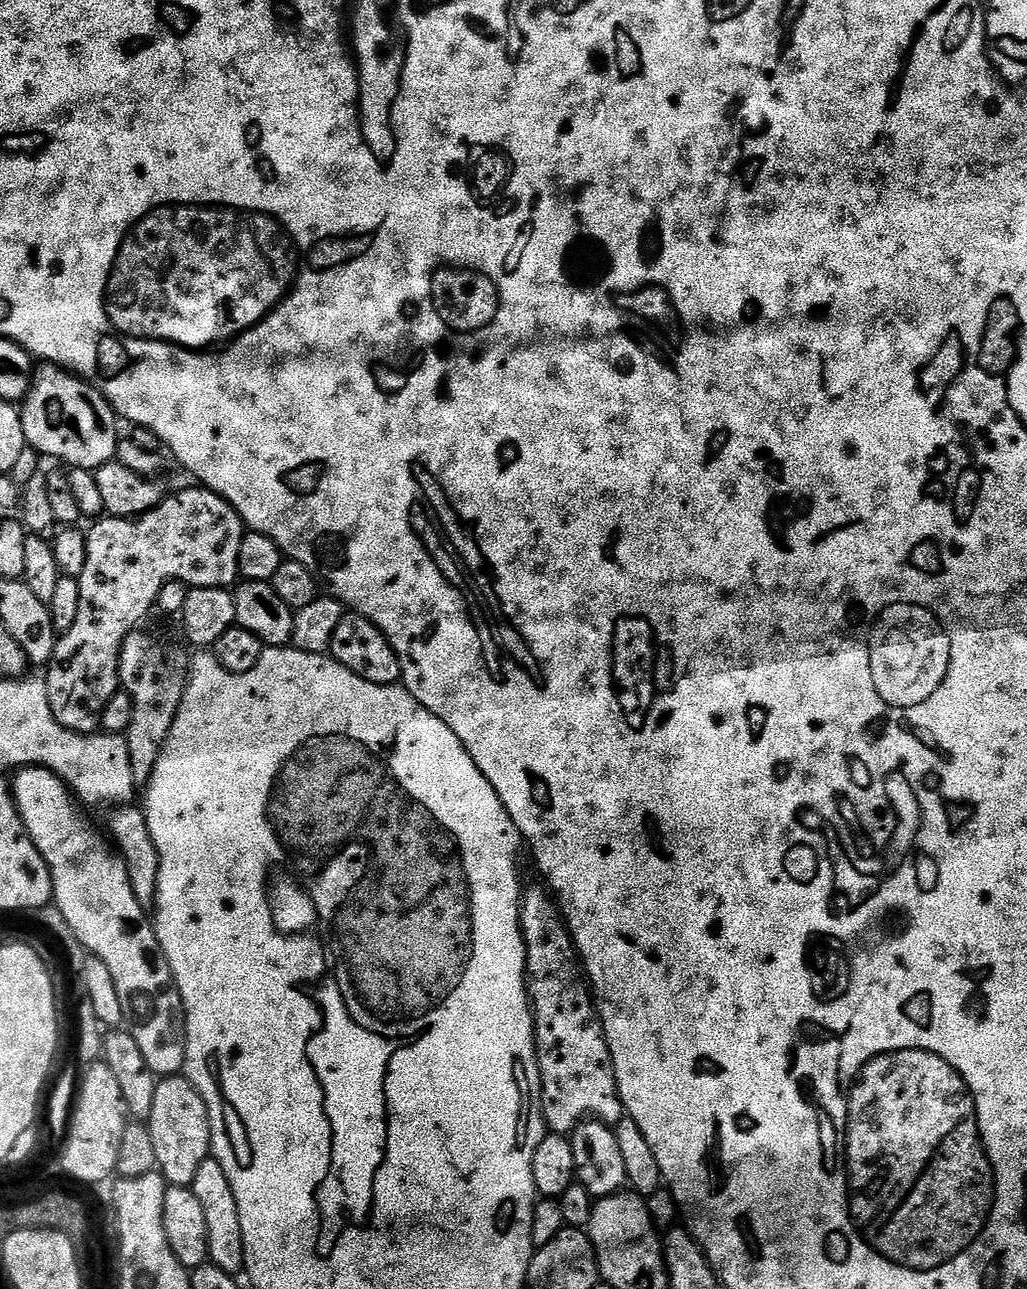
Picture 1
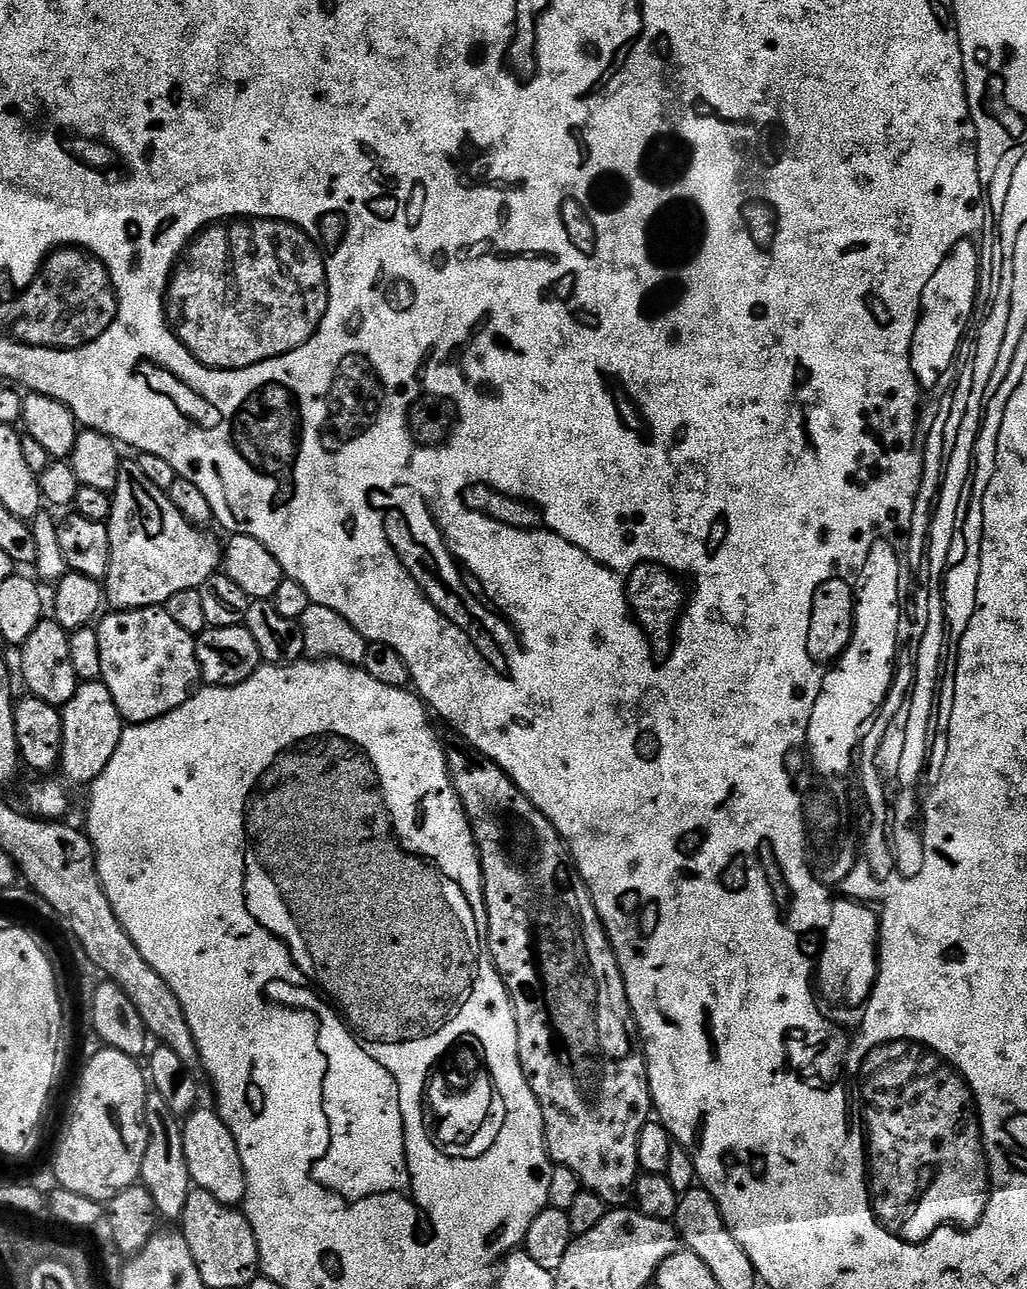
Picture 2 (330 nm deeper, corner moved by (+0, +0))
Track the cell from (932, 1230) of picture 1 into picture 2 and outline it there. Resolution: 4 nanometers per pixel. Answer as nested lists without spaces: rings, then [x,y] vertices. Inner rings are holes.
[[[979,1119],[965,1122],[956,1132],[952,1148],[944,1163],[935,1169],[932,1185],[923,1189],[904,1222],[902,1239],[906,1244],[921,1244],[940,1228],[953,1227],[961,1230],[976,1227],[988,1205],[990,1177],[988,1155],[984,1152],[984,1137],[980,1134]]]

